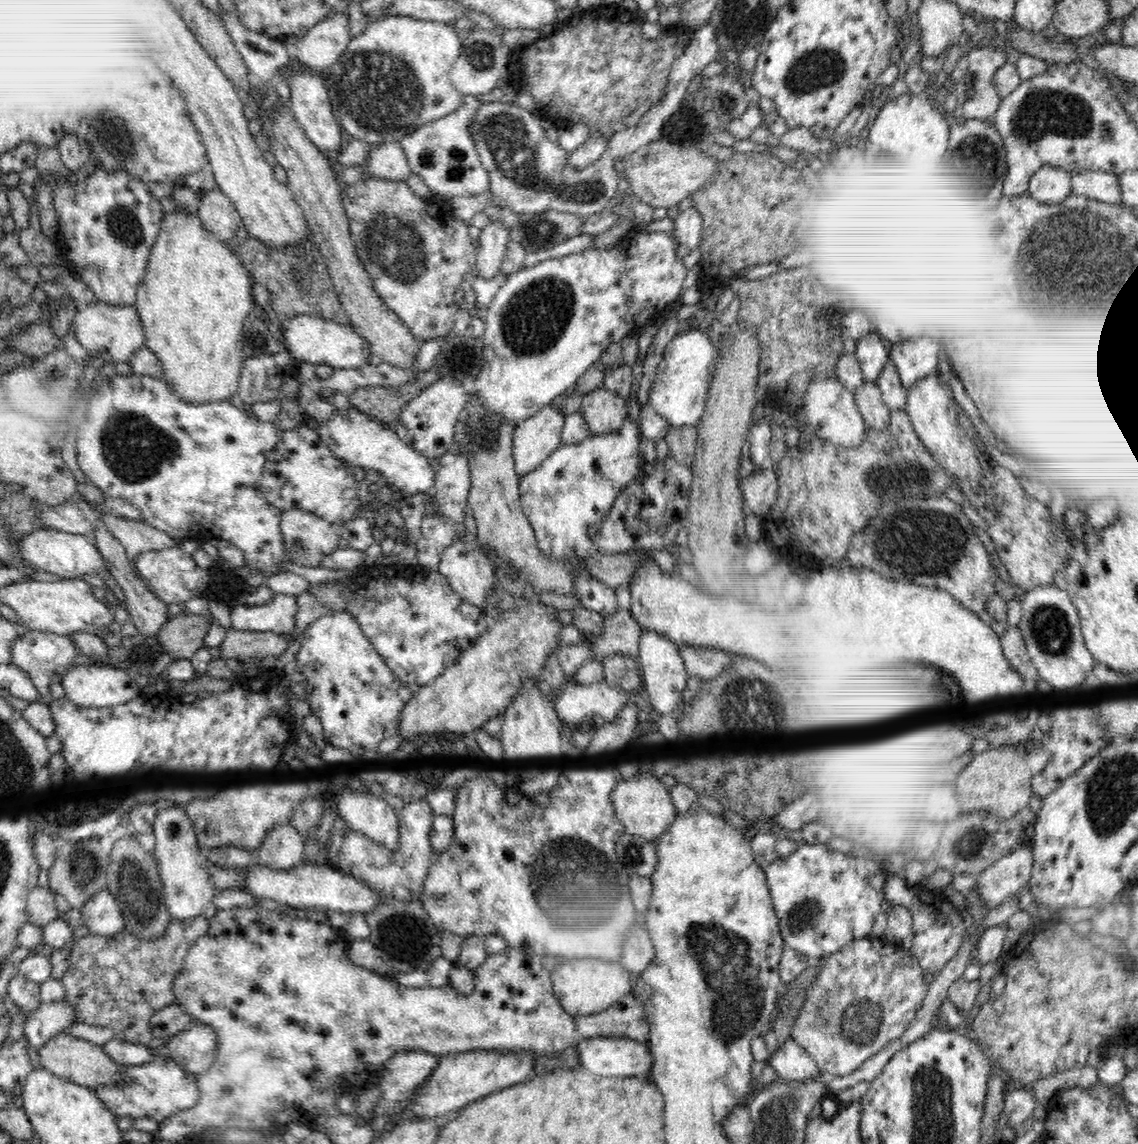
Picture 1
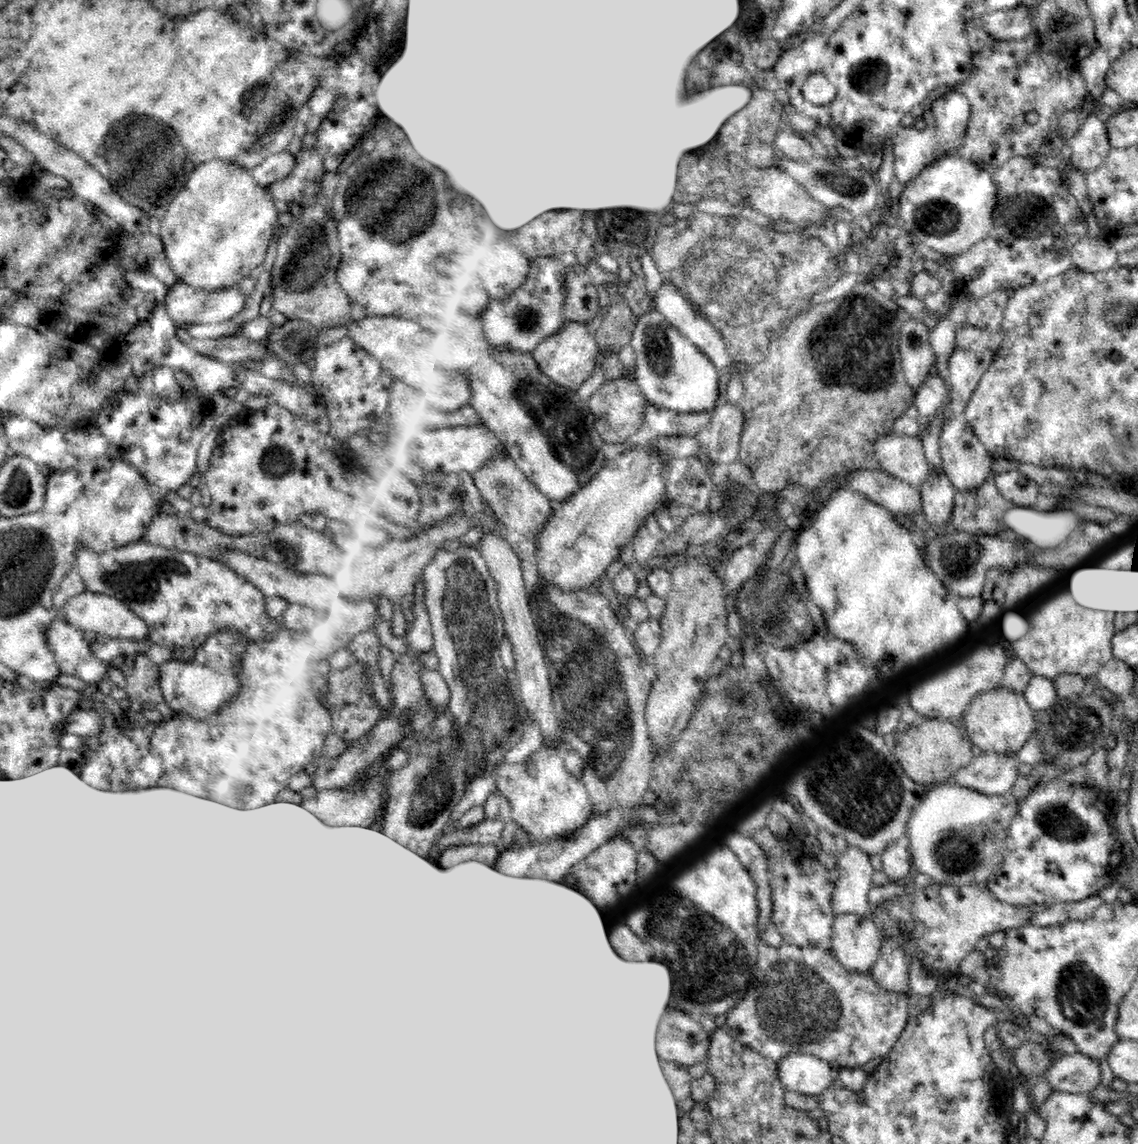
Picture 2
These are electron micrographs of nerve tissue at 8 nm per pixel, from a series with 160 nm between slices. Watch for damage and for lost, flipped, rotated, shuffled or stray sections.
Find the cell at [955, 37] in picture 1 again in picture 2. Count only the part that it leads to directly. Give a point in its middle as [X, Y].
[1013, 25]

